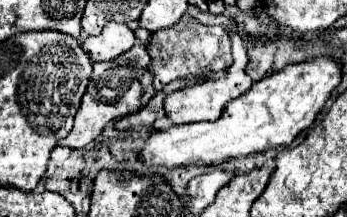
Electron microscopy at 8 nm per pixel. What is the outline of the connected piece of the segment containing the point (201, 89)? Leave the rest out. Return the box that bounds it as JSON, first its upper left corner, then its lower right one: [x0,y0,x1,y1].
[164,63,253,125]

